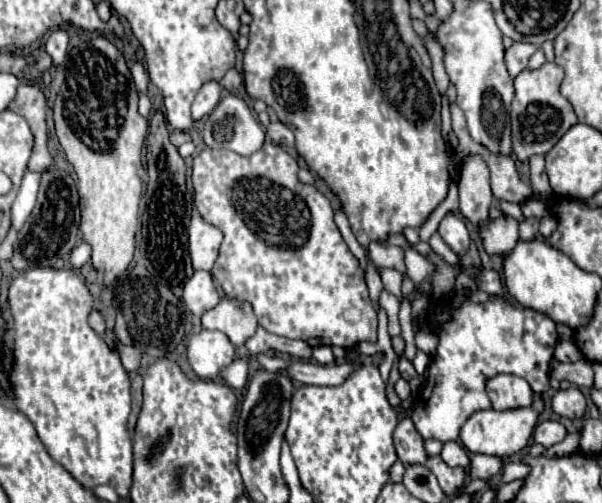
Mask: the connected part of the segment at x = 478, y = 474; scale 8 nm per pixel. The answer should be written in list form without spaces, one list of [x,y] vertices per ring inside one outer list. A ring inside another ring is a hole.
[[[473,455],[471,465],[469,465],[469,477],[471,479],[491,479],[501,471],[501,461],[495,459],[493,455]]]

